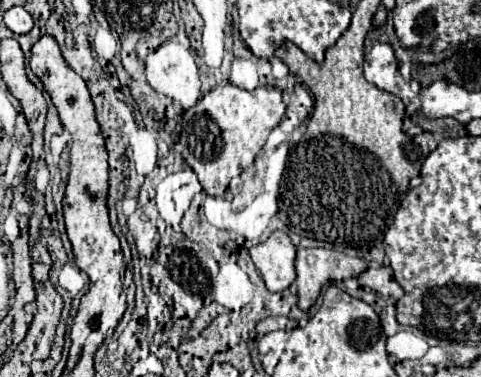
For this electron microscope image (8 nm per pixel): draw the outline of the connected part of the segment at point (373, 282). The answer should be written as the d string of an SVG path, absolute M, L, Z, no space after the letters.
M378 267L378 269L366 269L364 273L358 275L358 283L362 287L370 287L372 291L380 293L384 299L388 297L394 297L394 299L400 299L404 295L402 287L396 283L394 279L394 273L390 267Z

